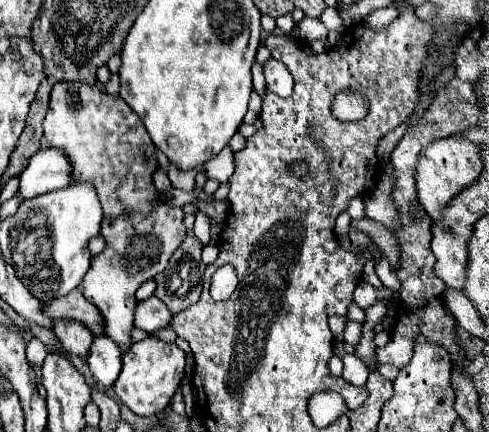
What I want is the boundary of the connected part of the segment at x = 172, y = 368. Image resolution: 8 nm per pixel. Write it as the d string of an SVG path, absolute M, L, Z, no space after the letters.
M146 338L132 344L122 356L122 372L114 384L116 396L138 416L152 416L164 410L176 394L184 376L184 350L176 344L166 344L156 338Z

